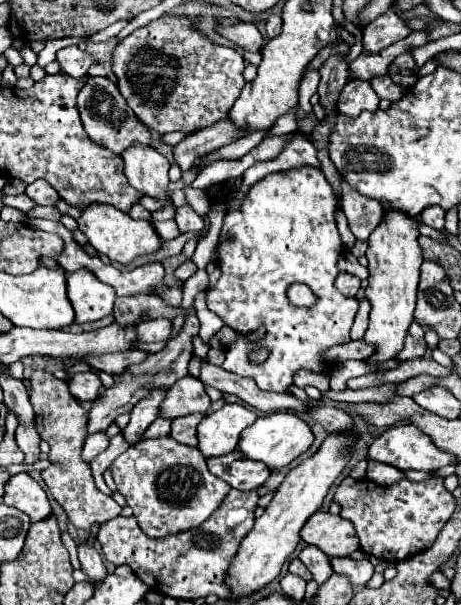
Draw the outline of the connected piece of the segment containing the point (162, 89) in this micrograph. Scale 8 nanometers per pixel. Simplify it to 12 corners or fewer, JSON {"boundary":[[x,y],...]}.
{"boundary":[[188,17],[114,47],[118,89],[148,129],[226,119],[244,57]]}

